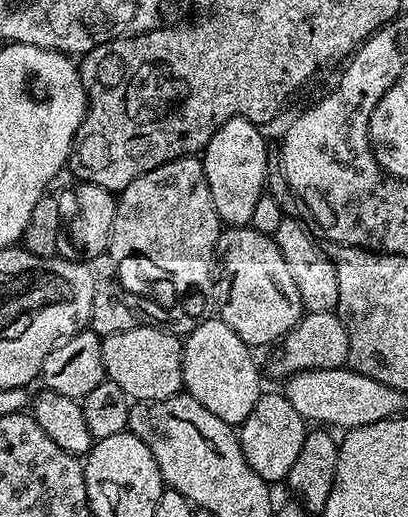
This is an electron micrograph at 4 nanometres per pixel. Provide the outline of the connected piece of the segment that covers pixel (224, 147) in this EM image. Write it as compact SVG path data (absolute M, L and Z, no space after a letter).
M232 117L214 131L210 143L202 151L206 183L210 187L210 199L214 199L214 211L221 222L228 227L244 227L249 224L254 215L254 207L260 196L265 193L264 180L268 177L268 145L264 142L261 126L248 121L245 117Z

